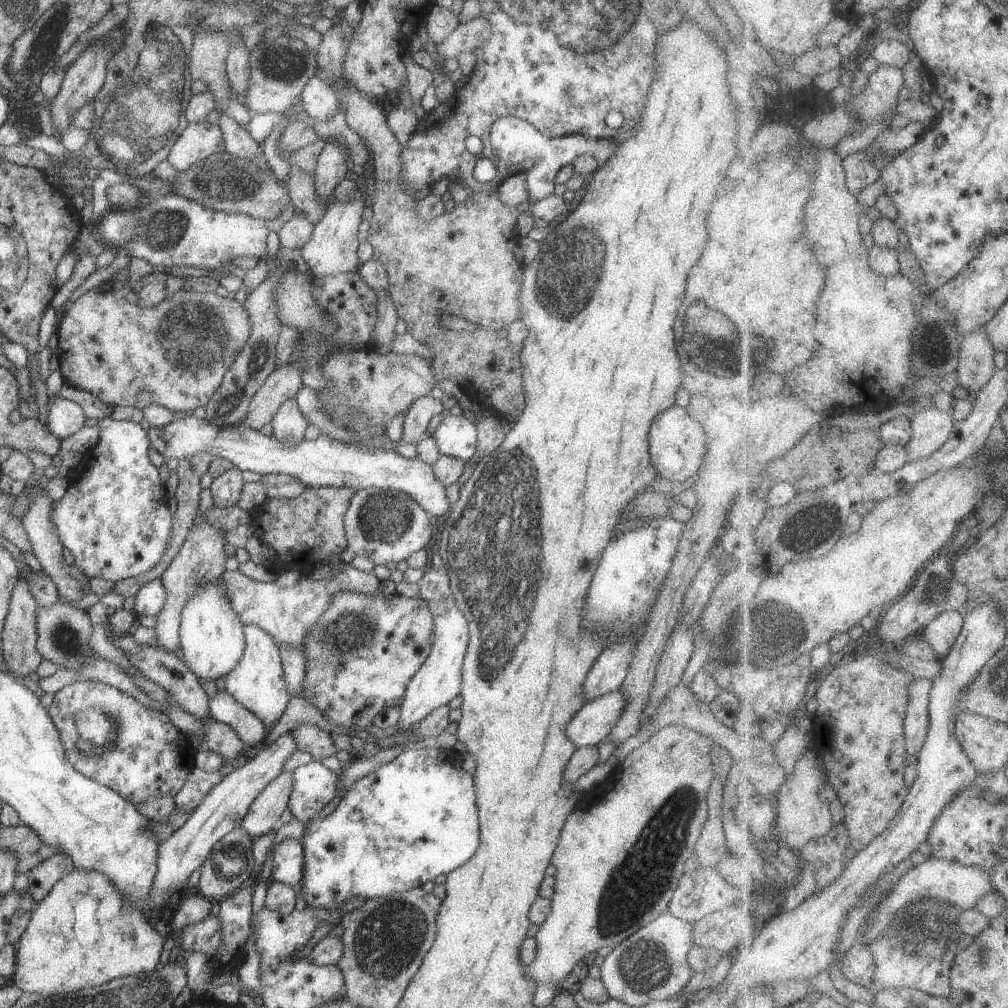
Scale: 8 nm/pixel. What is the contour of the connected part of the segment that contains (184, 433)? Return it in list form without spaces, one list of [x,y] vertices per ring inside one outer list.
[[[192,413],[178,415],[170,424],[162,428],[151,427],[147,435],[152,448],[162,454],[166,460],[172,457],[182,460],[184,457],[191,457],[198,453],[210,453],[214,457],[229,460],[234,468],[238,468],[242,472],[250,470],[261,475],[288,475],[297,478],[306,487],[350,487],[356,490],[372,487],[382,490],[396,489],[413,497],[427,513],[429,512],[432,515],[432,518],[442,516],[450,509],[445,486],[435,477],[431,465],[422,462],[416,455],[411,458],[404,457],[394,449],[374,449],[371,451],[366,447],[335,441],[322,434],[316,440],[302,439],[295,445],[289,445],[277,438],[265,436],[260,431],[246,428],[242,424],[232,427],[215,427],[213,423],[199,420]]]

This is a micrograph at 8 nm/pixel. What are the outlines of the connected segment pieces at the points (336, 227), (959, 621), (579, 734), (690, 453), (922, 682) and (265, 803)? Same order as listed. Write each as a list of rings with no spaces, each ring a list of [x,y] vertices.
[[[357,187],[357,193],[352,201],[348,199],[335,200],[327,208],[323,219],[313,226],[310,242],[301,249],[301,255],[306,262],[308,273],[315,279],[321,279],[328,275],[356,272],[360,265],[357,253],[358,225],[363,220],[362,211],[365,206],[362,202],[362,194]]]
[[[949,610],[935,618],[926,628],[926,639],[939,652],[942,660],[949,656],[965,628],[963,611]]]
[[[622,689],[589,700],[568,724],[568,738],[578,748],[596,746],[620,720],[626,703]]]
[[[674,406],[658,416],[650,428],[650,458],[654,470],[672,482],[678,482],[681,488],[688,487],[694,474],[698,472],[700,464],[704,462],[706,444],[704,444],[704,430],[698,422],[694,422],[684,408]]]
[[[928,677],[915,678],[909,688],[910,699],[907,714],[907,749],[910,763],[915,764],[921,750],[929,740],[931,725],[931,698],[935,682]]]
[[[285,770],[271,780],[254,799],[241,825],[254,840],[274,831],[282,812],[286,810],[293,789],[293,774]]]

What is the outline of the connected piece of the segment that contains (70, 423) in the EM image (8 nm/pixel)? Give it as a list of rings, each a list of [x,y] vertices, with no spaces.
[[[56,397],[49,406],[46,426],[54,436],[64,439],[78,432],[84,426],[85,420],[83,408],[79,404]]]

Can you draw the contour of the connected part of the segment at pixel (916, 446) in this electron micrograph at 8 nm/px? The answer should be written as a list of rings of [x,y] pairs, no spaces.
[[[937,407],[918,413],[912,420],[912,441],[907,445],[910,462],[936,454],[951,439],[959,419],[952,410],[944,412]]]

